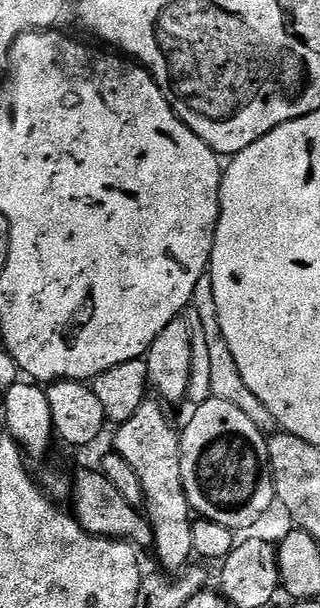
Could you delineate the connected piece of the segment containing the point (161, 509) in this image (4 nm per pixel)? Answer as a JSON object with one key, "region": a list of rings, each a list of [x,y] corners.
{"region":[[[158,401],[142,403],[128,421],[117,424],[115,431],[118,432],[114,435],[112,447],[120,457],[124,457],[124,461],[128,461],[128,465],[132,465],[136,477],[140,477],[144,519],[153,535],[152,551],[162,566],[159,568],[166,573],[178,573],[195,558],[192,549],[194,519],[184,493],[184,477],[180,477],[182,437],[165,409]]]}

